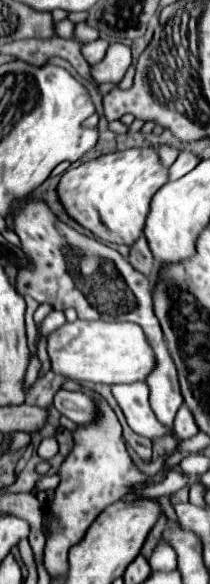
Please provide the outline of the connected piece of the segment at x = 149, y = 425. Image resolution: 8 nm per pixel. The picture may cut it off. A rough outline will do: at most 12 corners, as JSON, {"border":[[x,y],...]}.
{"border":[[144,382],[114,384],[128,426],[146,438],[168,430],[150,408]]}

